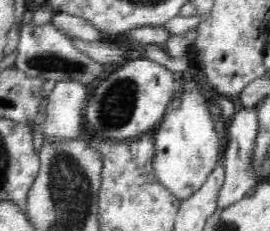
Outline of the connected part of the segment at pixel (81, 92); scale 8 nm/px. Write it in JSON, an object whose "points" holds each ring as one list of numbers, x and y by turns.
{"points":[[57,81,48,96,46,106,46,121,41,126,44,139,53,143,57,141,71,141,71,137,86,134,83,122,83,105,87,101,89,88,76,81]]}

